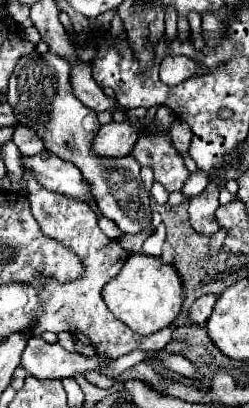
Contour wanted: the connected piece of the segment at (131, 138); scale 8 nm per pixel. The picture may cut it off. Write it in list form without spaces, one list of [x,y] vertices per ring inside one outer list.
[[[112,121],[108,125],[102,125],[92,143],[92,149],[96,155],[124,157],[130,155],[138,137],[140,129],[134,127],[130,121]]]

